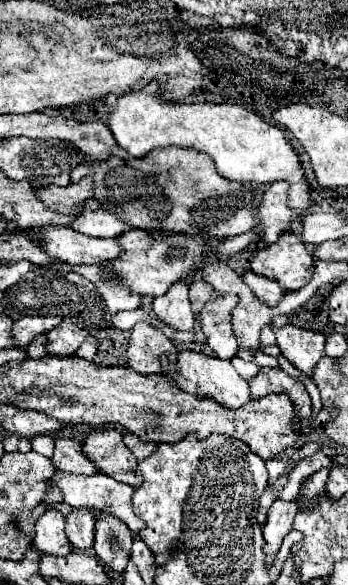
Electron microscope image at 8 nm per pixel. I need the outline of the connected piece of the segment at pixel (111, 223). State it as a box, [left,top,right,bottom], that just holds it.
[73,200,125,238]

